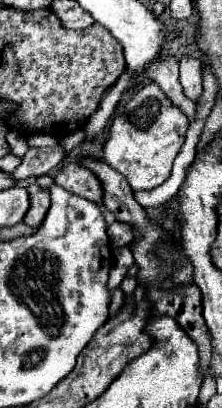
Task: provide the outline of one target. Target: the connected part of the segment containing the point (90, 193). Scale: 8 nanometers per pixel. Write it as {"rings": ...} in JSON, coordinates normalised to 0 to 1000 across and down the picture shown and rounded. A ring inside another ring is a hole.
{"rings":[[[311,400],[293,404],[257,429],[248,429],[248,444],[293,458],[302,468],[356,478],[356,483],[383,483],[419,498],[446,498],[464,493],[464,458],[455,458],[455,444],[437,439],[428,424],[410,424],[392,409],[356,404],[356,400]]]}

